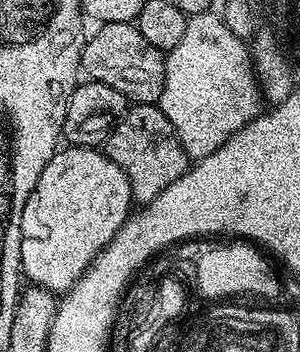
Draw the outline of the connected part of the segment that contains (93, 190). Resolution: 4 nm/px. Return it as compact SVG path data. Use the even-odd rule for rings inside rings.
M66 146L54 153L54 157L44 166L34 189L30 191L28 202L22 211L22 270L31 285L46 288L53 294L65 294L81 278L86 269L95 263L101 248L109 249L112 241L123 231L130 212L132 197L130 183L108 158L105 151L94 146Z

